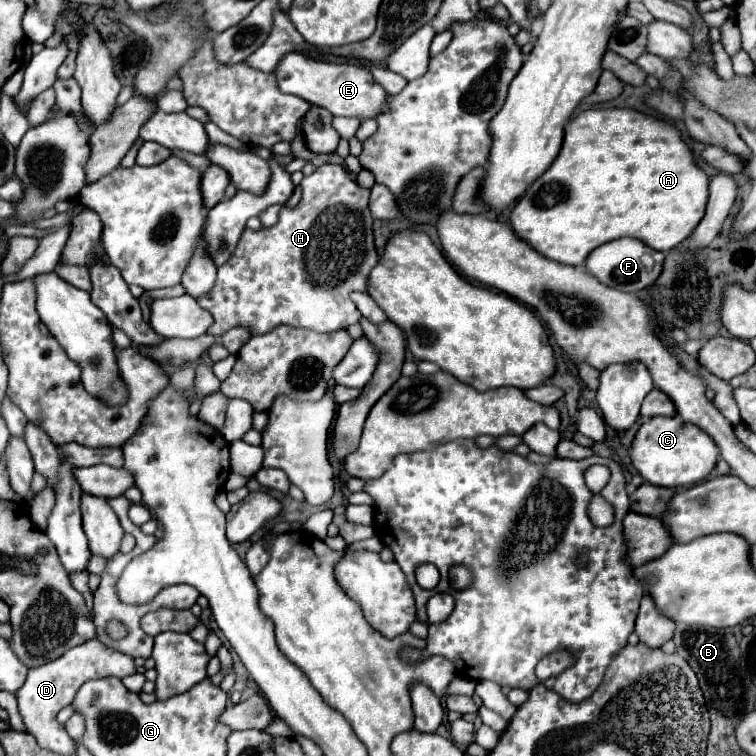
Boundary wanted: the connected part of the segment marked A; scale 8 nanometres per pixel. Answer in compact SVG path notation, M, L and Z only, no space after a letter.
M590 108L568 122L560 154L550 168L526 190L510 214L518 236L542 256L578 266L586 256L616 238L638 238L650 248L668 252L686 240L704 218L708 176L696 164L692 150L676 126L634 108Z

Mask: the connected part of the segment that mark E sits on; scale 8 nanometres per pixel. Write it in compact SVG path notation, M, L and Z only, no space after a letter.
M288 54L280 60L274 74L284 94L300 96L314 106L326 108L334 116L346 116L346 118L352 116L364 122L388 112L386 90L372 78L372 74L366 68L357 63L322 62L322 60L306 58L302 54Z

